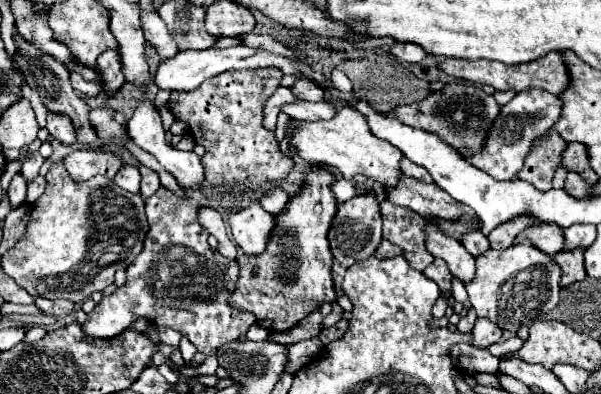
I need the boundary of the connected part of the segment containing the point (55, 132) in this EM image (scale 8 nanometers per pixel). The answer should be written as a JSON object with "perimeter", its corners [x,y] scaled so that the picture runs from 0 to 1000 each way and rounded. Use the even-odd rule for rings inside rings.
{"perimeter":[[[85,282],[78,287],[78,332],[108,368],[118,368],[128,358],[118,302],[101,287],[85,287]]]}

